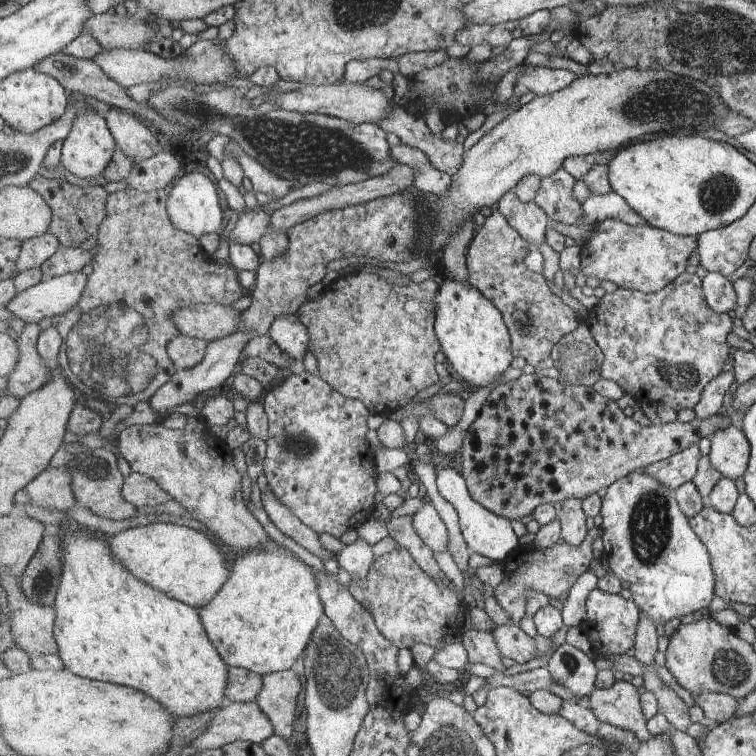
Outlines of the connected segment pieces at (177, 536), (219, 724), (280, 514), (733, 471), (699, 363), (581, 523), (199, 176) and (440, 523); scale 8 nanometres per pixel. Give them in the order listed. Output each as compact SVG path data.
M149 523L119 531L108 539L113 556L135 578L200 610L216 597L231 573L223 553L207 537L199 530L177 524Z
M257 701L228 703L217 710L217 716L209 724L208 730L193 740L191 745L202 753L235 741L263 744L273 735L275 735L275 728Z
M268 487L262 494L263 508L267 512L270 520L286 536L291 537L299 545L317 557L327 560L331 554L325 550L325 546L319 540L315 530L311 530L301 522L301 518L291 512L291 510L281 502L281 498L275 496L273 488Z
M725 426L711 436L709 458L724 477L737 480L749 470L749 439L743 429Z
M684 272L681 276L677 277L675 282L666 286L663 290L656 293L647 294L643 291L632 291L623 287L618 287L616 291L605 294L599 303L594 307L594 312L587 321L590 331L593 333L593 338L604 352L605 360L601 370L601 378L611 379L620 384L626 393L632 395L637 401L642 402L649 400L654 403L663 403L665 406L674 409L676 412L681 412L685 408L696 408L697 404L701 402L702 394L707 384L715 377L719 376L725 370L727 358L729 358L729 334L733 330L733 318L727 313L718 313L709 306L708 299L705 296L703 279L699 278L697 274L690 274Z
M569 498L560 504L558 519L562 524L562 539L565 542L579 546L588 537L587 514L583 500Z
M195 168L194 172L179 176L168 195L168 211L177 230L193 234L199 238L203 234L220 233L223 224L223 208L219 202L219 190L213 177L203 168Z
M427 503L413 516L413 526L423 542L437 554L449 551L449 533L447 525L435 505Z

